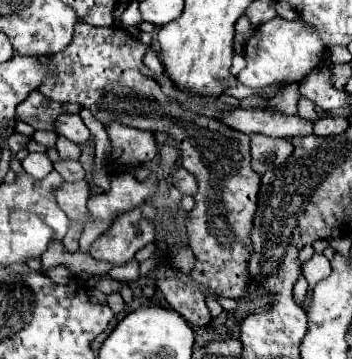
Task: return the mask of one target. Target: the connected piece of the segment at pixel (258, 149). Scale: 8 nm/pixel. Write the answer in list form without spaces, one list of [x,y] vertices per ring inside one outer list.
[[[254,134],[252,136],[252,168],[258,174],[264,174],[266,170],[272,170],[280,166],[282,162],[286,162],[292,150],[294,146],[290,144],[290,140]]]

